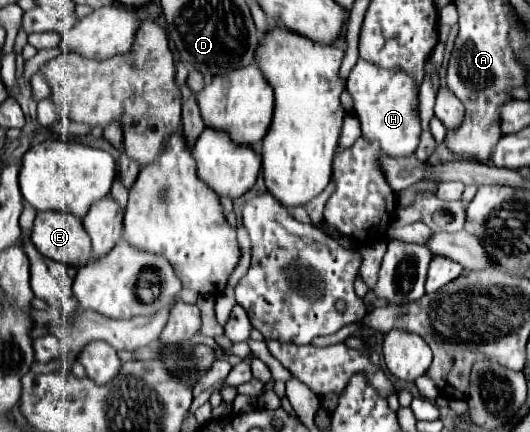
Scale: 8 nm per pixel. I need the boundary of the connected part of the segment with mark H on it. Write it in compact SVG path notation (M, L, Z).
M359 58L347 78L347 90L355 100L355 114L361 120L363 136L379 140L387 156L407 156L415 152L421 134L419 88L415 78L403 74L403 70L385 70Z

